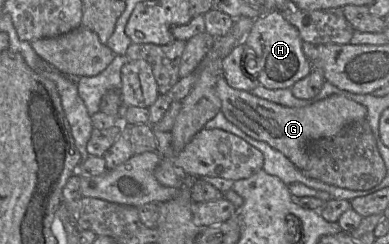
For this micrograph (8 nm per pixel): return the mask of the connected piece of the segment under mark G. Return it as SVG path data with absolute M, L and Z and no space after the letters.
M224 77L218 79L216 91L221 101L220 112L230 123L251 138L263 141L284 154L300 171L308 164L311 143L333 137L346 126L366 119L367 115L366 107L340 95L331 95L309 106L291 108L234 89Z

